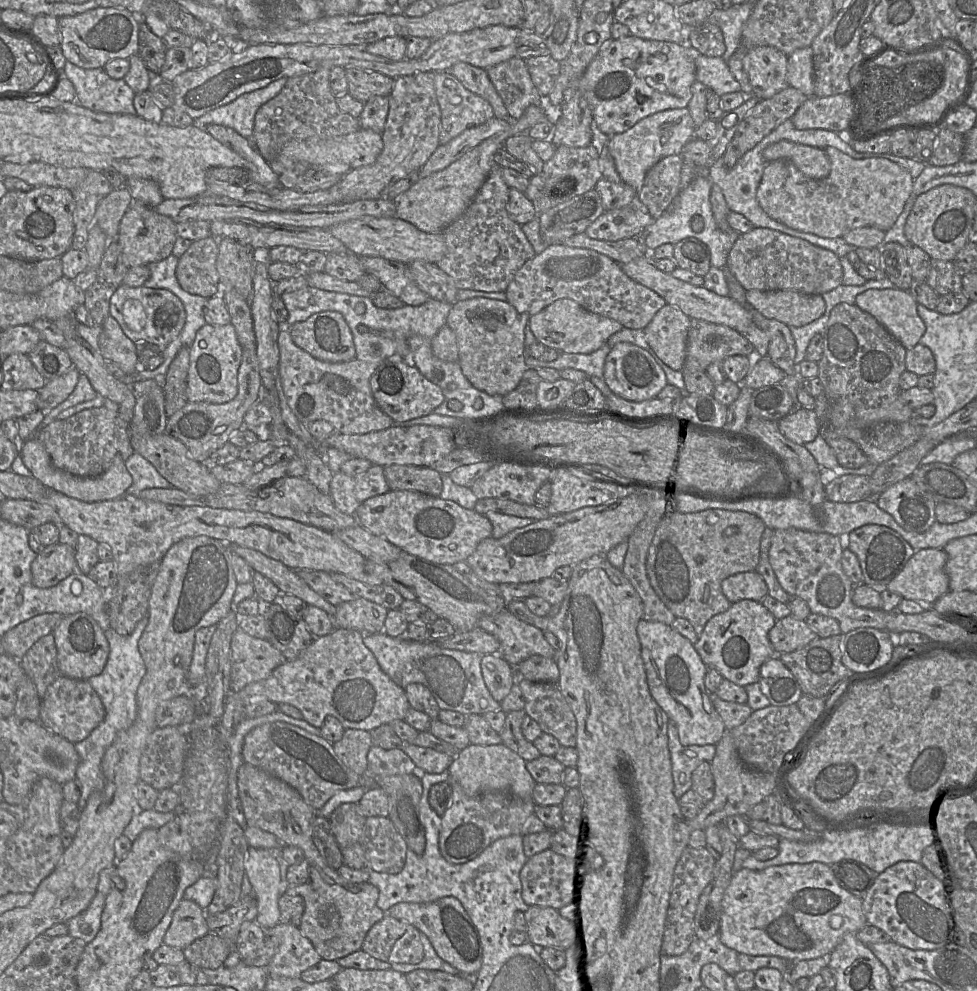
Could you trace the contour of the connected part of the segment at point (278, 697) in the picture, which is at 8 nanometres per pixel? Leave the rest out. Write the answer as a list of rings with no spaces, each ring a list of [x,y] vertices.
[[[344,628],[316,637],[297,658],[286,661],[267,679],[251,683],[239,693],[244,700],[263,696],[277,705],[292,705],[300,710],[304,720],[319,729],[327,716],[333,716],[345,729],[371,731],[382,724],[405,720],[410,708],[405,689],[382,671],[365,646],[363,634]]]

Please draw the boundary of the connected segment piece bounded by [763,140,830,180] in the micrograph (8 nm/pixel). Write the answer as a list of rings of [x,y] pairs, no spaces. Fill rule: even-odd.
[[[781,140],[769,145],[763,151],[767,162],[788,160],[809,178],[820,180],[830,173],[830,161],[824,149],[806,146],[787,140]]]

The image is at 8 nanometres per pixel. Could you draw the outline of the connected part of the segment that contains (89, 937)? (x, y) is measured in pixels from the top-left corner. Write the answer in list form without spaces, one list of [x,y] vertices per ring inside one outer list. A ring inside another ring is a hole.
[[[97,891],[88,908],[66,922],[69,935],[82,939],[86,944],[91,942],[100,930],[105,899],[105,896]]]

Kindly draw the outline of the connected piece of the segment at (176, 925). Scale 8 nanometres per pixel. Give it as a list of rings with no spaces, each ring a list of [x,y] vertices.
[[[183,899],[172,916],[163,943],[183,950],[208,933],[205,910],[197,903]]]

